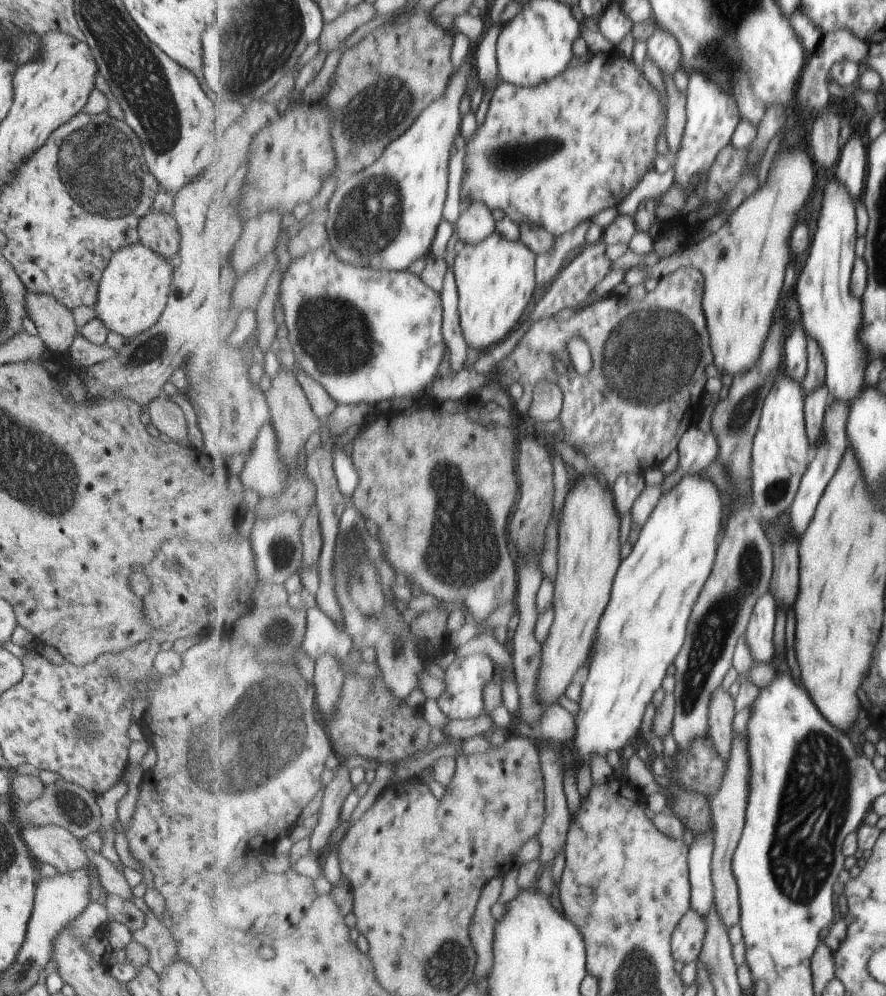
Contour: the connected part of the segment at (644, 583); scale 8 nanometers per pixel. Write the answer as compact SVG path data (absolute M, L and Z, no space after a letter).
M701 472L686 474L677 486L662 493L655 510L643 525L631 552L622 560L612 590L612 600L605 609L594 642L593 664L583 688L581 712L577 720L575 748L591 762L591 756L607 756L613 748L623 748L639 734L647 706L661 688L669 666L674 664L688 636L688 622L693 607L711 576L719 534L723 534L723 496L709 477Z

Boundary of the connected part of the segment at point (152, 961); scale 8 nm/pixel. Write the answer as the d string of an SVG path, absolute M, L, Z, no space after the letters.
M142 906L142 910L143 924L131 932L131 937L147 949L148 965L160 977L160 972L174 958L175 941L171 937L171 932L155 917L151 909Z

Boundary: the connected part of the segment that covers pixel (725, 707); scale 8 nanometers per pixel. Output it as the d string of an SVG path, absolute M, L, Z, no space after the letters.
M719 687L716 691L713 691L713 696L710 702L710 732L712 739L715 742L716 749L720 752L720 755L726 760L726 766L728 765L728 758L732 749L733 734L733 718L735 718L735 700L733 696L729 694L725 688Z

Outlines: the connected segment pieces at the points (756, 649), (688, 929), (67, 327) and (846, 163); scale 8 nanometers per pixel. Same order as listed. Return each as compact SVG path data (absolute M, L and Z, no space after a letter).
M770 588L770 592L763 596L763 598L757 603L749 626L745 632L746 644L752 659L751 666L753 666L753 662L769 665L773 660L773 656L775 656L773 634L775 634L775 622L777 622L777 607L779 606L775 597L772 595L772 590Z
M691 907L672 934L672 953L684 964L697 961L707 932L706 918Z
M27 290L24 292L24 305L26 306L27 316L33 321L37 329L37 335L45 343L47 350L49 349L53 353L67 351L71 346L74 335L79 333L75 323L73 323L71 311L53 295Z
M853 135L853 138L843 145L840 161L835 167L835 176L849 189L858 203L857 198L866 190L868 173L868 149L861 136Z

